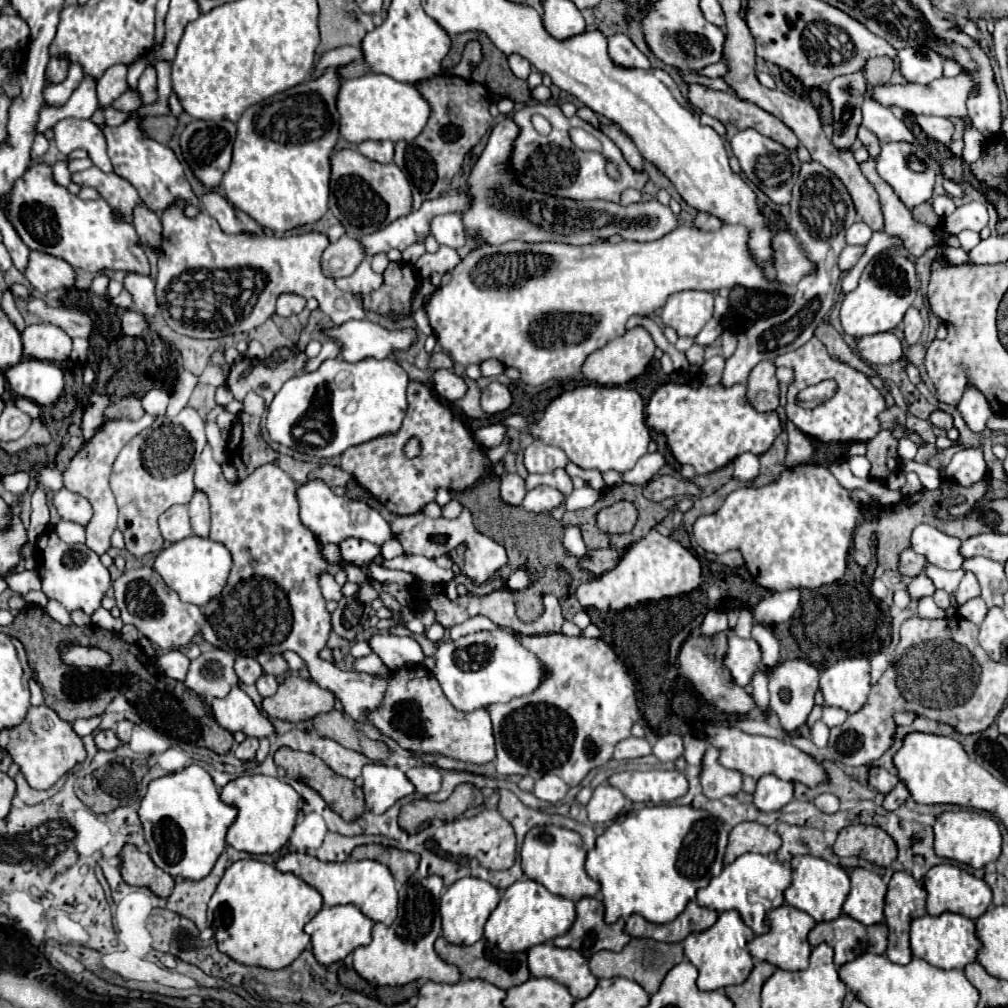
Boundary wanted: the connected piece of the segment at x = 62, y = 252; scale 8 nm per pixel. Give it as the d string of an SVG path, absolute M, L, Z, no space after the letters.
M47 163L31 165L23 177L13 183L9 199L5 201L5 217L29 249L41 249L41 253L61 257L75 269L141 275L149 275L151 271L145 249L133 225L127 221L117 221L105 199L85 201L75 193L69 193L67 187L55 183L53 167Z

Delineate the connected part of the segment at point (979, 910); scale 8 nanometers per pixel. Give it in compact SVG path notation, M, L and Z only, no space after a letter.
M951 863L935 865L933 869L929 869L929 873L925 875L925 889L927 889L927 913L929 915L957 913L969 919L979 919L991 907L991 899L993 899L993 893L983 879L973 877L967 871Z

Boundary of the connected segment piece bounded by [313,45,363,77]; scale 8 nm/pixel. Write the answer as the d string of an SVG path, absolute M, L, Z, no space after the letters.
M345 45L345 47L341 47L341 49L333 49L333 51L329 51L329 53L325 53L325 55L321 57L319 65L317 65L315 71L313 71L313 77L321 75L327 67L333 67L333 65L347 65L349 61L359 61L359 59L362 58L363 53L361 49L357 49L357 47Z

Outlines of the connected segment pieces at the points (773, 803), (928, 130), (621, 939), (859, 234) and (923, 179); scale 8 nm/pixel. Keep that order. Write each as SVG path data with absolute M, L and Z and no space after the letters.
M763 775L757 781L753 793L753 805L765 813L777 811L793 799L793 783L779 779L777 775Z
M921 115L915 117L915 121L919 123L919 127L923 129L923 133L943 145L949 145L951 137L953 137L953 123L947 117L933 117L933 115Z
M583 897L577 903L577 919L573 927L569 929L569 933L557 937L553 943L557 947L571 947L585 959L603 949L621 951L631 939L623 929L625 921L619 919L617 923L607 925L603 915L605 907L599 897Z
M857 221L857 223L847 231L847 243L849 243L849 245L865 245L871 235L873 235L873 231L871 231L863 221Z
M885 143L885 145L881 145L881 155L877 157L877 173L895 189L899 199L909 209L929 201L933 195L933 185L935 185L933 161L919 145L911 145L911 143Z

